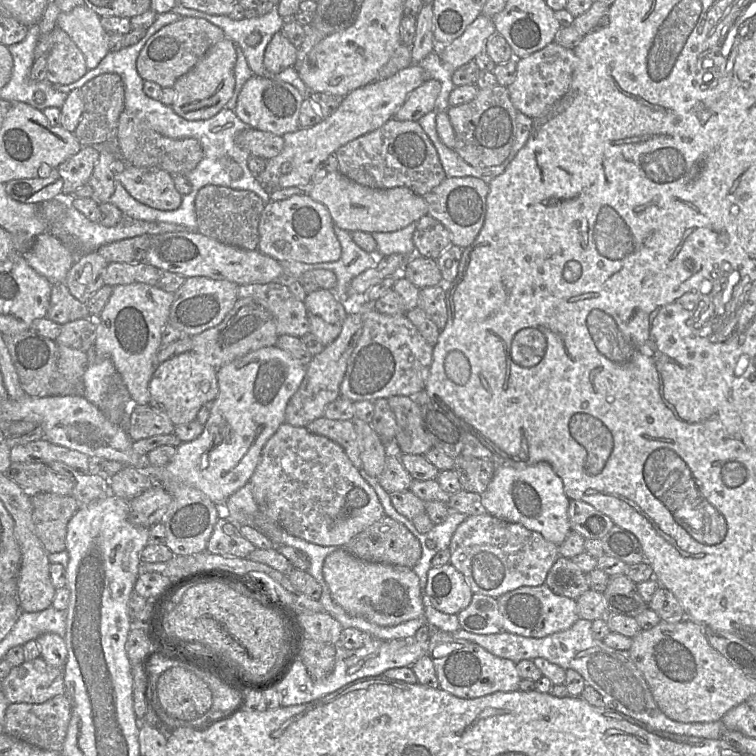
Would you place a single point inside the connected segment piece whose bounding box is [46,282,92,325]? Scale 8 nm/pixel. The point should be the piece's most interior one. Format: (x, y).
(64, 307)

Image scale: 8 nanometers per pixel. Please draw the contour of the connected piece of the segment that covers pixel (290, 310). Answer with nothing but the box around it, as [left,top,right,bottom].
[238,284,310,337]

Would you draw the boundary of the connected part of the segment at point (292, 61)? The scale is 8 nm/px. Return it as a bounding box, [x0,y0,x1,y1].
[264,32,298,76]

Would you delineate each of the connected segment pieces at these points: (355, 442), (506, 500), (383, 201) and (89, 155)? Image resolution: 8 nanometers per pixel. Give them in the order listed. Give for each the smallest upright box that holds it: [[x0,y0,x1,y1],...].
[[306,418,362,470],[480,462,571,546],[308,171,428,233],[58,146,100,196]]

